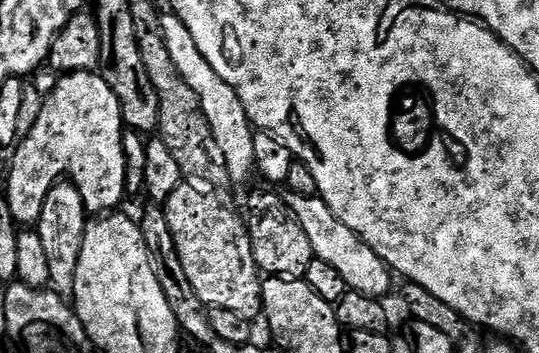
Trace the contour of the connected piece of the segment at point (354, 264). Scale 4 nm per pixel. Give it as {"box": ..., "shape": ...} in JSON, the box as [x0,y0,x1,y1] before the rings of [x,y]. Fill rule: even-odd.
{"box":[286,194,394,299],"shape":[[[289,194],[286,202],[294,217],[298,217],[298,225],[306,229],[306,238],[310,241],[313,256],[328,262],[341,275],[342,281],[346,281],[349,291],[366,293],[375,299],[385,298],[384,295],[389,291],[392,279],[394,280],[391,268],[378,257],[378,253],[374,253],[369,243],[362,241],[362,237],[358,237],[358,233],[350,229],[350,225],[342,225],[342,221],[334,217],[330,205],[326,205],[326,201],[321,199],[319,194]]]}

